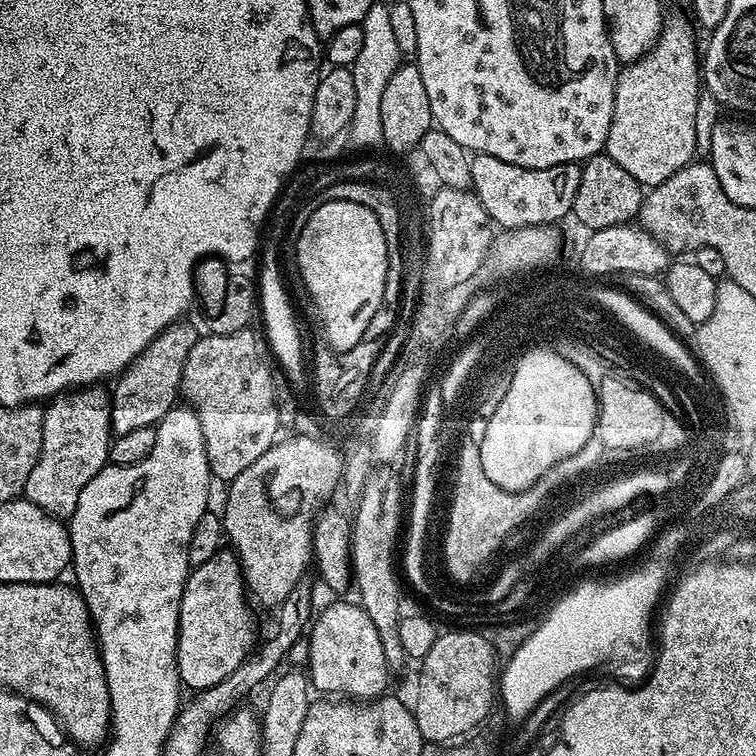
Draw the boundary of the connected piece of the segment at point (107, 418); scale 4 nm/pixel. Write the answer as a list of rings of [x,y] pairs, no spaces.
[[[81,386],[61,395],[53,396],[44,408],[42,422],[42,454],[40,460],[34,462],[34,470],[30,470],[30,478],[26,478],[23,499],[34,502],[46,514],[56,519],[66,520],[74,514],[74,506],[78,506],[78,494],[86,487],[86,482],[94,478],[109,463],[108,449],[112,447],[114,433],[112,430],[112,402],[110,392],[104,386]]]

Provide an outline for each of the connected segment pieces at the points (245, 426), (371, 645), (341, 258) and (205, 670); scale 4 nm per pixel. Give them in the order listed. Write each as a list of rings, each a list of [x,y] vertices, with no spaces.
[[[247,327],[234,334],[201,335],[186,358],[180,379],[183,399],[188,399],[185,401],[194,406],[200,416],[206,458],[217,481],[230,482],[238,478],[238,474],[242,474],[250,462],[262,458],[281,435],[282,409],[278,387],[272,381],[274,364],[265,337],[259,331],[252,331]]]
[[[344,598],[337,600],[340,600],[337,604],[328,604],[321,612],[319,609],[318,615],[310,624],[310,635],[307,637],[310,654],[306,668],[310,673],[311,687],[317,693],[327,694],[332,698],[347,698],[352,702],[375,700],[389,691],[390,669],[386,662],[386,650],[382,650],[382,638],[378,638],[378,629],[374,622],[370,622],[370,614],[366,614],[359,603],[347,604]]]
[[[330,201],[326,202],[310,214],[310,218],[302,226],[300,232],[295,237],[295,252],[297,254],[297,265],[301,270],[302,278],[306,290],[309,292],[311,307],[320,315],[320,324],[324,327],[324,336],[328,339],[327,347],[333,352],[341,352],[342,350],[350,350],[350,346],[358,346],[358,342],[364,339],[366,330],[370,326],[370,318],[374,318],[374,314],[382,307],[382,294],[386,290],[386,272],[390,268],[390,257],[387,252],[386,238],[384,237],[382,226],[379,225],[378,218],[372,213],[366,205],[359,205],[354,201]]]
[[[235,551],[216,552],[210,562],[202,562],[189,571],[180,599],[180,637],[176,647],[176,665],[180,671],[181,685],[185,689],[201,690],[222,682],[250,656],[257,640],[256,624],[252,621],[248,604],[250,605],[250,597],[244,587],[244,574],[240,570],[240,561],[236,559]]]

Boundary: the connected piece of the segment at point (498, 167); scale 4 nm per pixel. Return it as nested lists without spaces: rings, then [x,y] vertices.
[[[490,154],[473,155],[471,162],[471,191],[482,202],[493,225],[501,229],[542,226],[543,224],[556,226],[564,215],[567,217],[572,211],[574,194],[578,194],[580,164],[523,168],[510,166],[510,162],[502,162],[502,158],[490,158]]]

